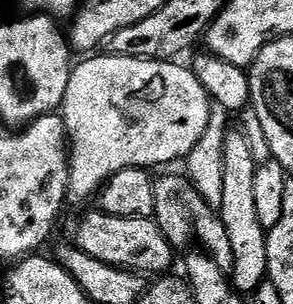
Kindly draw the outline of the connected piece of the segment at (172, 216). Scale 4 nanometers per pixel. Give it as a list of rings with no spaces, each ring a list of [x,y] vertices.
[[[184,175],[165,176],[159,178],[154,186],[156,188],[154,219],[174,249],[181,250],[193,242],[198,242],[200,245],[198,247],[215,260],[221,271],[232,273],[234,256],[227,230],[216,209],[202,197],[192,181]]]

